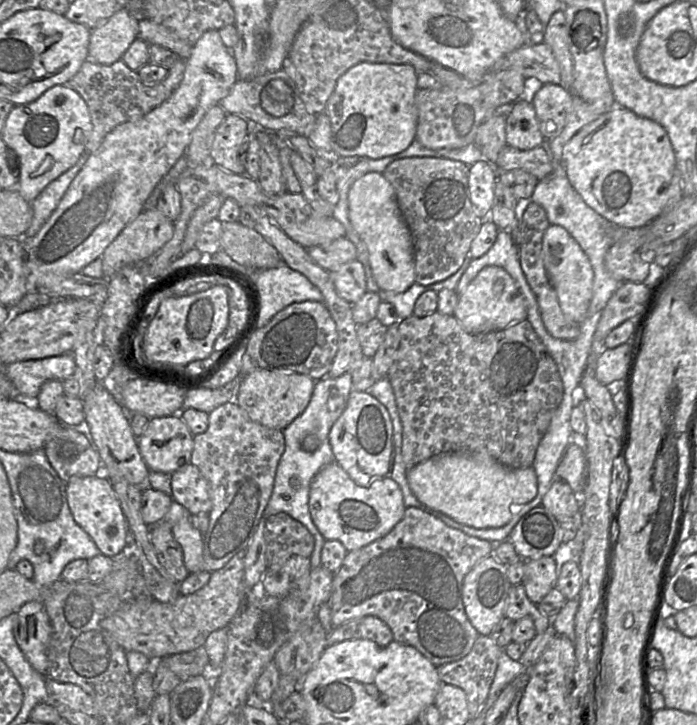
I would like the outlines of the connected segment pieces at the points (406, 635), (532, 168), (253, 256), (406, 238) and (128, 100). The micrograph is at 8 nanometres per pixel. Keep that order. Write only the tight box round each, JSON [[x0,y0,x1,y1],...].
[[327,507,493,667],[492,145,552,180],[221,220,283,269],[348,173,415,293],[65,58,185,153]]

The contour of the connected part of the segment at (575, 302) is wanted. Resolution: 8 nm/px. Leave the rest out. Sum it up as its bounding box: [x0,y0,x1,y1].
[542,224,594,325]

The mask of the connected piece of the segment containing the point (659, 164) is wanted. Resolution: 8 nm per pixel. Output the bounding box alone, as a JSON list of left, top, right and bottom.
[562,105,676,229]

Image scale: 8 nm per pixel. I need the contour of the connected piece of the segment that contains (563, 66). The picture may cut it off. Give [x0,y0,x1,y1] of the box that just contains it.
[543,10,573,90]

